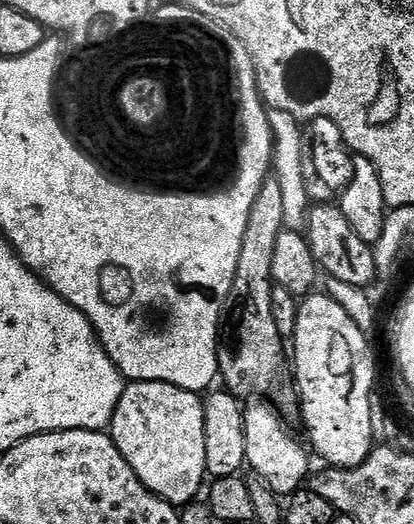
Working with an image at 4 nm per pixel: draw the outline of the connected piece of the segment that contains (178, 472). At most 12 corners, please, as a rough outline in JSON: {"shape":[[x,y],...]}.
{"shape":[[129,383],[110,435],[155,496],[191,504],[206,484],[197,393]]}

